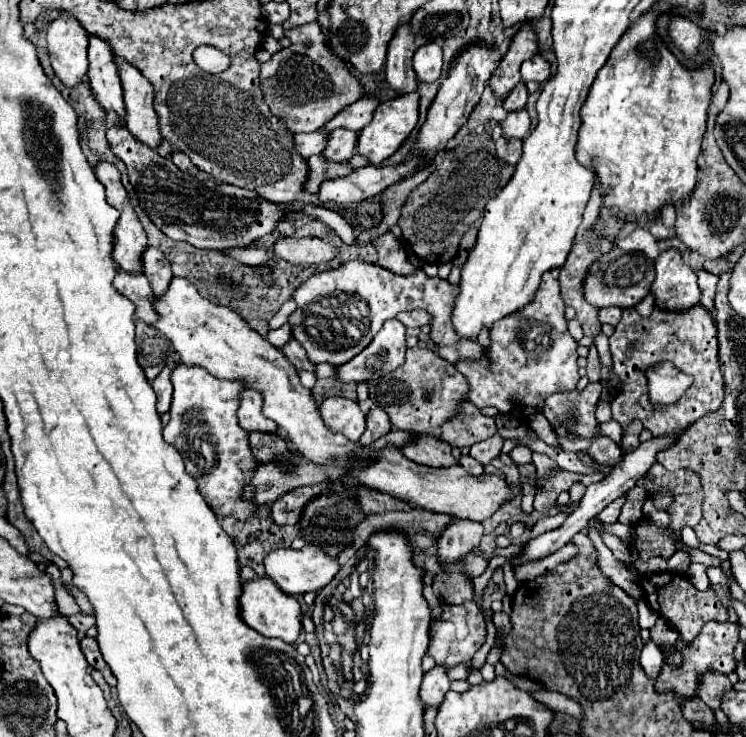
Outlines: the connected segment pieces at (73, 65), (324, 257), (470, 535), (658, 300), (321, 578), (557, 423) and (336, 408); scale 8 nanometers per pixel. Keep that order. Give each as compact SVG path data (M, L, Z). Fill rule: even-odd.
M62 13L56 17L48 29L48 51L56 77L66 87L76 87L84 83L88 71L88 35L72 15Z
M280 237L272 243L272 251L294 263L294 265L320 265L328 263L332 257L336 257L336 247L328 245L322 239L306 237L306 239L294 239L294 237Z
M454 519L438 537L438 561L456 561L480 545L482 523L470 519Z
M674 249L656 257L656 279L652 283L654 307L666 311L686 311L700 303L702 291L696 273L684 265Z
M306 545L300 551L296 551L296 549L270 551L264 559L264 569L266 569L266 577L272 579L284 593L304 595L308 591L318 591L324 585L328 585L332 581L332 577L338 573L338 561L332 561L330 557L326 557L322 549Z
M588 383L584 391L554 393L546 399L544 415L552 429L568 437L594 437L598 421L594 417L602 383Z
M326 397L320 405L320 415L332 431L344 433L348 439L358 441L366 427L366 415L356 401L346 397Z

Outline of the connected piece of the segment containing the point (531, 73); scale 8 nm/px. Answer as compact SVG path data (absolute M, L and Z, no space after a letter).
M536 55L534 59L530 61L524 61L522 67L520 67L520 73L522 73L522 81L536 81L536 83L544 83L548 77L550 77L550 65L544 57Z

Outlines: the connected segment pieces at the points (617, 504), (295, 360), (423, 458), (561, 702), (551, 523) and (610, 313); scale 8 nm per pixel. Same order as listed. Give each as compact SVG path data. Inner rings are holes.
M622 495L622 499L616 499L614 503L610 503L610 507L606 507L606 509L598 515L598 519L600 519L602 523L614 523L614 521L618 519L618 515L620 515L620 509L622 509L624 501L626 501L626 495Z
M290 339L284 347L282 347L284 355L290 359L290 363L296 367L296 369L308 369L308 371L314 371L314 363L306 357L306 351L304 347L296 341L296 339Z
M414 435L414 443L406 443L400 451L414 463L430 465L430 467L450 467L458 461L450 453L450 445L442 443L434 435Z
M540 691L540 693L534 693L534 699L538 699L540 703L548 705L552 711L560 711L560 713L568 713L572 715L574 719L582 719L582 709L576 701L572 699L566 699L562 693L550 693L550 691Z
M559 512L554 516L537 521L530 530L530 538L532 539L546 531L551 531L552 529L560 527L564 523L566 517L566 514Z
M606 307L606 309L598 311L600 323L610 323L610 325L616 325L620 321L620 315L622 315L622 309L618 309L618 307Z

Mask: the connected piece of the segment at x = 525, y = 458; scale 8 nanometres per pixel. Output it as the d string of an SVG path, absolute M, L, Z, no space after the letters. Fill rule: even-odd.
M516 446L514 451L510 452L510 457L512 457L518 465L530 463L530 461L532 461L532 451L525 446Z

